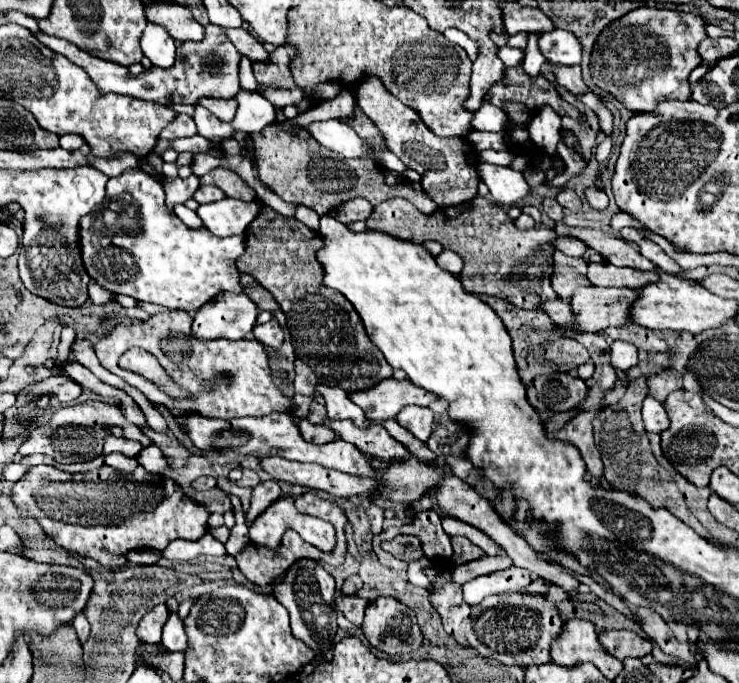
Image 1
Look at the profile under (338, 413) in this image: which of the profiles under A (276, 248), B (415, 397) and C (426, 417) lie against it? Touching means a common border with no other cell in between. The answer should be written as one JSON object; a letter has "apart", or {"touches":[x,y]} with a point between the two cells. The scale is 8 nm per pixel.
{"A":{"touches":[331,386]},"B":{"touches":[359,407]},"C":"apart"}

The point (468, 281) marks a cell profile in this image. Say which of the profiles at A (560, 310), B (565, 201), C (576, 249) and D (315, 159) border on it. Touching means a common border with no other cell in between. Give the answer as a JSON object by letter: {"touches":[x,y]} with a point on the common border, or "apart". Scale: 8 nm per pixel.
{"A":{"touches":[546,299]},"B":"apart","C":{"touches":[553,245]},"D":{"touches":[410,203]}}

